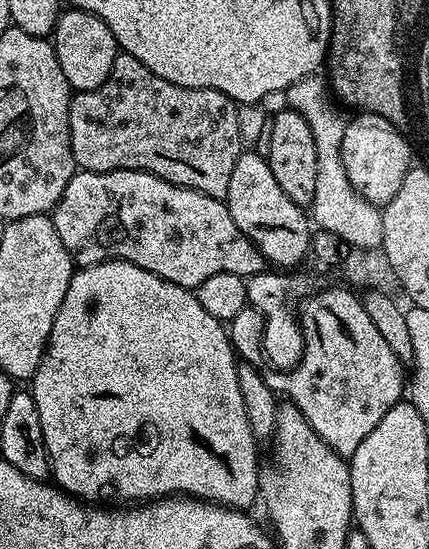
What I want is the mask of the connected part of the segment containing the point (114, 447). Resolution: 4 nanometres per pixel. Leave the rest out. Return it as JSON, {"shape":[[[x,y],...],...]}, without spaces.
{"shape":[[[107,259],[105,263],[79,268],[66,289],[66,297],[62,297],[62,309],[58,309],[58,317],[54,317],[54,329],[50,329],[44,356],[30,380],[34,405],[38,405],[38,421],[42,421],[44,426],[46,453],[60,455],[48,457],[55,486],[78,500],[84,495],[160,495],[161,489],[186,489],[193,497],[221,507],[248,509],[258,499],[261,464],[256,463],[258,440],[252,436],[250,421],[246,421],[246,405],[242,405],[242,393],[238,390],[237,362],[238,356],[232,350],[225,324],[210,317],[210,313],[198,305],[195,294],[189,288],[180,287],[121,259]]]}

